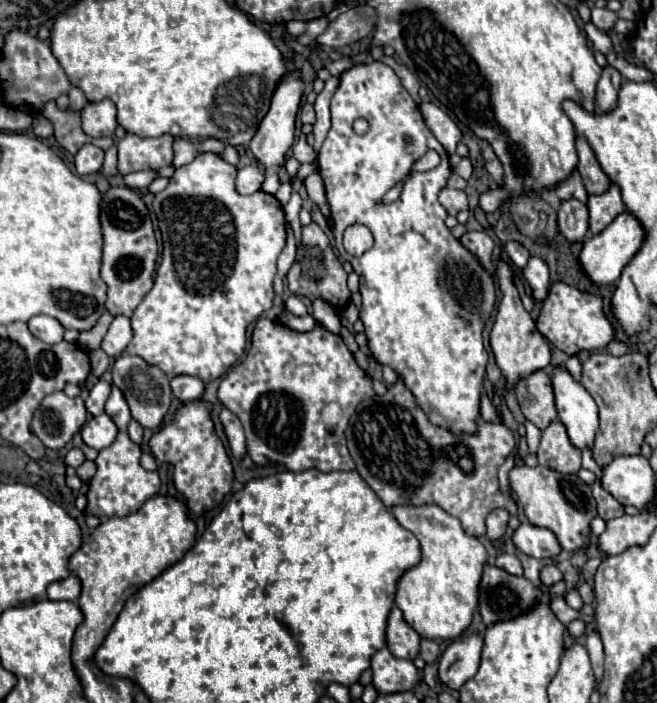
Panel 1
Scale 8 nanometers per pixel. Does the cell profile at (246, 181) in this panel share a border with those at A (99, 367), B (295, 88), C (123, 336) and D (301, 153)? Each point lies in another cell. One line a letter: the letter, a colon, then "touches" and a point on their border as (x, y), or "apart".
A: apart
B: touches (263, 180)
C: apart
D: apart

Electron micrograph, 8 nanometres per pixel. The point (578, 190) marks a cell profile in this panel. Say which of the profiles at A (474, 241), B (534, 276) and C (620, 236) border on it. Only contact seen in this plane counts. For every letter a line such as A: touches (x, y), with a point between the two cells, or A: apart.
A: apart
B: apart
C: apart

